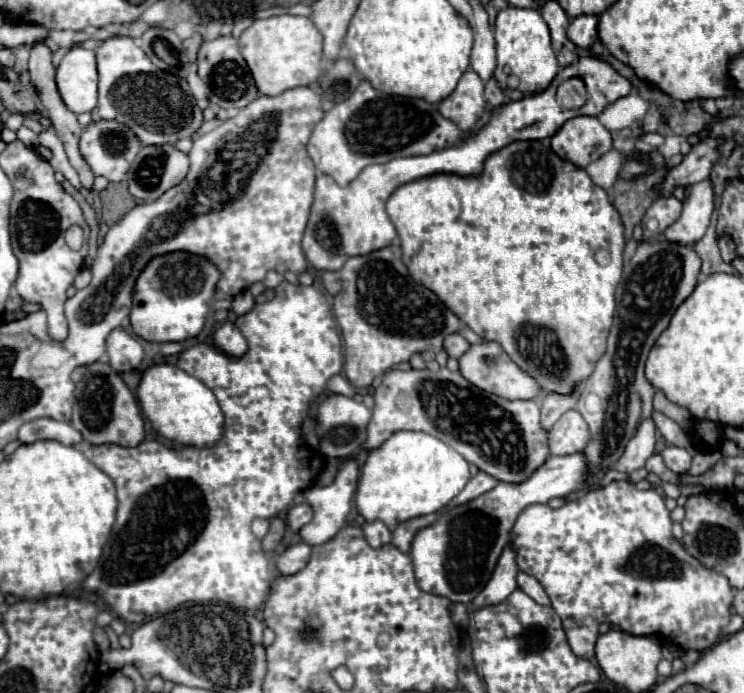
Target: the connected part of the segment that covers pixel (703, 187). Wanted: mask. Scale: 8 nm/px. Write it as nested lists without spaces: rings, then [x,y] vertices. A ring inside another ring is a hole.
[[[703,179],[701,183],[687,187],[687,199],[683,201],[681,217],[665,231],[669,241],[677,241],[683,245],[691,245],[699,241],[711,221],[711,213],[715,209],[715,189],[711,179]]]

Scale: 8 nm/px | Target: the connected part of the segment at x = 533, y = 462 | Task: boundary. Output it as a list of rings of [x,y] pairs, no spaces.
[[[445,367],[439,371],[391,369],[383,375],[373,399],[373,417],[363,443],[365,451],[381,447],[401,429],[425,431],[457,449],[481,471],[507,483],[525,481],[549,457],[547,433],[541,429],[535,401],[507,401],[485,393],[471,385],[461,373],[453,373]]]

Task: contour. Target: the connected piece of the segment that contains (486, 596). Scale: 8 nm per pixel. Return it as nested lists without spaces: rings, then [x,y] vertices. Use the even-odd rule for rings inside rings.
[[[509,545],[503,549],[503,555],[499,557],[499,563],[493,571],[493,577],[489,579],[487,587],[473,599],[473,609],[485,607],[491,603],[501,603],[511,595],[511,591],[517,589],[517,563],[515,563],[515,549]]]

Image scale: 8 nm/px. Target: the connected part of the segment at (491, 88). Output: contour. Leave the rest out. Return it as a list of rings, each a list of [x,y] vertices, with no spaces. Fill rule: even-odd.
[[[489,79],[485,83],[485,99],[487,103],[491,103],[493,107],[499,107],[505,103],[505,95],[503,95],[503,89],[497,85],[495,79]]]

